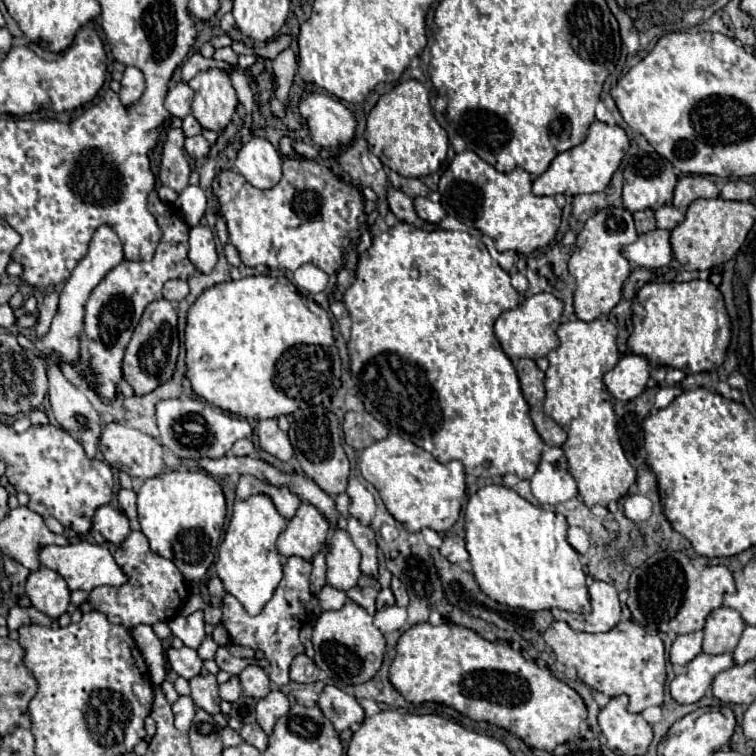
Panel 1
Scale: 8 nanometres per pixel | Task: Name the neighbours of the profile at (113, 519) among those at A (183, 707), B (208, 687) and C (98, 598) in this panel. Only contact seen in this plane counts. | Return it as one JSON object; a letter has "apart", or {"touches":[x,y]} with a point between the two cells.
{"A":"apart","B":"apart","C":{"touches":[124,540]}}

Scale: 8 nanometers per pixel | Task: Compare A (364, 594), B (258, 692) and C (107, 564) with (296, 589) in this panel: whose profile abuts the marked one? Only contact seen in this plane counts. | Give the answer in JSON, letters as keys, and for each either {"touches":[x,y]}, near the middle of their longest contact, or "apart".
{"A":"apart","B":{"touches":[269,678]},"C":"apart"}

